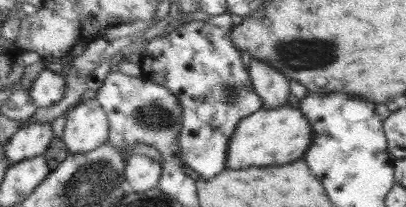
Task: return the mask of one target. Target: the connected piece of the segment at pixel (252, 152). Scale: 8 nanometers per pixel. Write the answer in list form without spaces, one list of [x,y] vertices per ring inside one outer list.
[[[285,103],[283,107],[261,108],[259,111],[241,119],[229,140],[227,148],[227,169],[245,169],[247,167],[267,167],[283,165],[302,159],[307,146],[311,143],[313,131],[304,113],[299,108]]]

